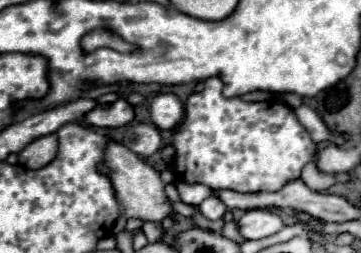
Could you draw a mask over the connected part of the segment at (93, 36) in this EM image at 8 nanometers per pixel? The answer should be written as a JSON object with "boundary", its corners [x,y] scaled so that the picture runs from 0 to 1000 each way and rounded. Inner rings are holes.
{"boundary":[[[263,115],[252,123],[235,154],[230,154],[230,194],[235,202],[263,202],[274,186],[307,186],[307,194],[324,194],[335,209],[357,209],[357,202],[374,202],[374,186],[352,162],[341,162],[335,146],[313,138],[302,115]]]}

